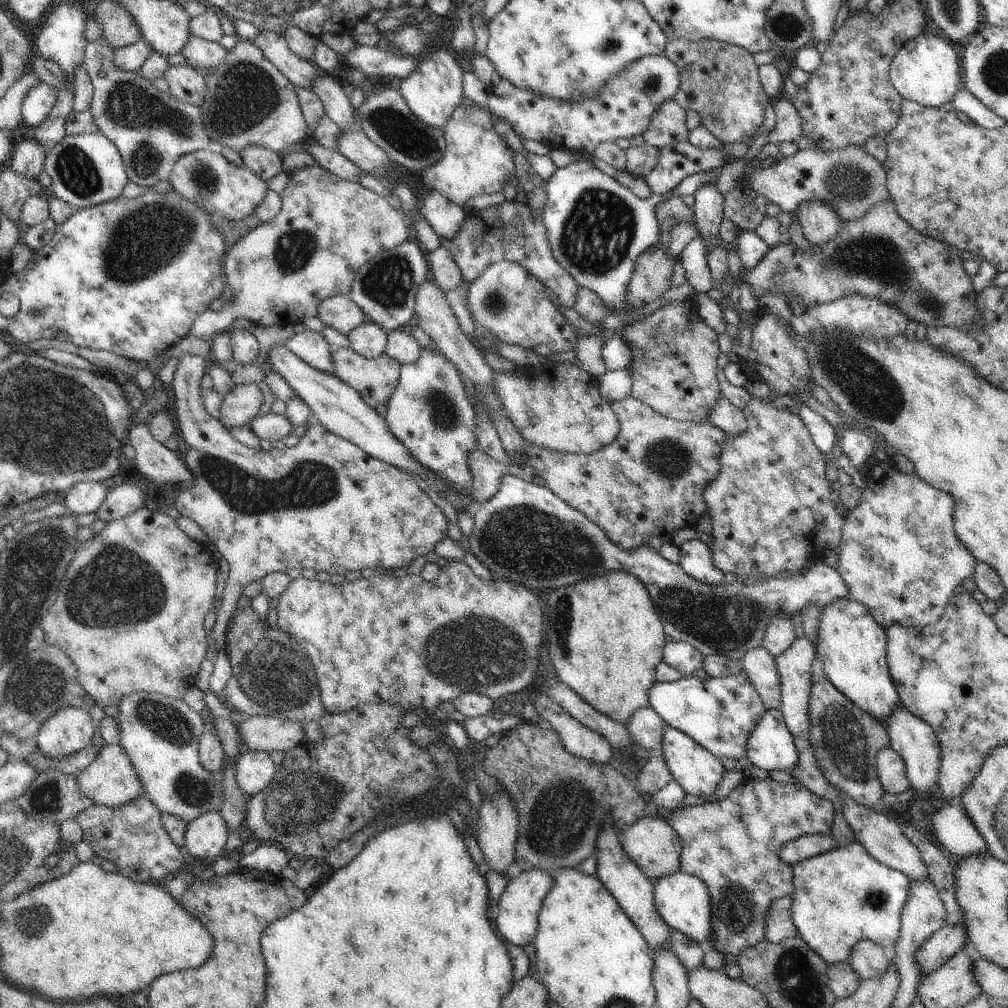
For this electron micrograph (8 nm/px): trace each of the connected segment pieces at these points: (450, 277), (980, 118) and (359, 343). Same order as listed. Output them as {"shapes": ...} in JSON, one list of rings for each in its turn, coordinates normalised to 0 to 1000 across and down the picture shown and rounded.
{"shapes":[[[[436,245],[425,251],[424,256],[429,278],[437,284],[440,291],[449,288],[456,282],[458,268],[454,266],[452,260],[450,260],[450,254],[444,248]]],[[[953,86],[944,99],[947,111],[954,110],[961,115],[968,124],[975,127],[991,127],[998,123],[993,116],[990,116],[984,109],[980,109],[964,91]]],[[[363,317],[344,333],[347,338],[347,345],[361,355],[375,355],[383,348],[384,327],[368,317]]]]}

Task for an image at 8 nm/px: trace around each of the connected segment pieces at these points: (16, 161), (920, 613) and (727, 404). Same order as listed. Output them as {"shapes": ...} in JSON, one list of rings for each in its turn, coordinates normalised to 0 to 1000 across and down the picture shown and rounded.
{"shapes":[[[[29,126],[27,134],[14,144],[13,154],[7,165],[18,173],[37,179],[43,171],[48,151],[40,147],[40,141],[34,137],[34,128],[34,126]]],[[[884,454],[865,460],[856,475],[859,483],[855,485],[853,498],[838,512],[830,546],[830,565],[839,579],[841,592],[859,601],[861,609],[878,624],[887,620],[909,623],[929,619],[940,595],[953,584],[958,573],[965,572],[969,560],[964,548],[947,530],[944,492],[917,478],[909,468],[894,469]]],[[[720,394],[714,395],[714,399],[704,407],[702,418],[721,433],[732,433],[742,427],[739,412]]]]}

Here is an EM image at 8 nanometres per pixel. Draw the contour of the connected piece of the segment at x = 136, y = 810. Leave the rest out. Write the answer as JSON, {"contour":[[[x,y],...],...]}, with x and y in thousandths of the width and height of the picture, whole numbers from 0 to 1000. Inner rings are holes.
{"contour":[[[144,790],[133,792],[123,800],[89,800],[74,813],[81,821],[82,833],[91,837],[95,850],[113,855],[122,869],[135,875],[158,875],[172,867],[184,855],[184,844],[177,841],[163,822],[161,806]]]}

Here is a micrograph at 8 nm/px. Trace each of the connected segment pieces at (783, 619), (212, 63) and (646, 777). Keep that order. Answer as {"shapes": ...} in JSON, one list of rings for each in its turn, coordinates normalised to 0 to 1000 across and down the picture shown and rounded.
{"shapes":[[[[770,609],[760,625],[756,643],[762,645],[762,649],[770,654],[786,641],[791,635],[789,631],[787,613],[782,613],[780,609]]],[[[189,36],[183,44],[179,54],[185,58],[186,65],[192,67],[213,68],[219,64],[220,60],[226,56],[226,50],[216,42],[202,40],[202,38]]],[[[648,746],[645,754],[632,770],[630,781],[641,790],[649,790],[653,784],[657,784],[667,775],[665,762],[661,758],[657,746]]]]}

